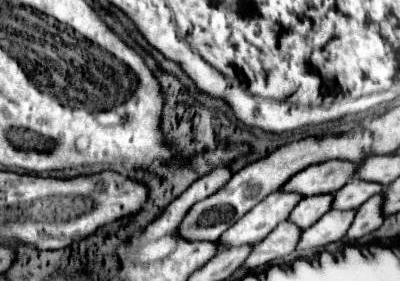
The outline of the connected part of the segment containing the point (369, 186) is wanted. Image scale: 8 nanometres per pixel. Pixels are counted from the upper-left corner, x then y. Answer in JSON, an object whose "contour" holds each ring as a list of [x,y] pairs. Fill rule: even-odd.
{"contour":[[[352,179],[346,183],[334,197],[334,209],[358,209],[364,201],[368,201],[372,195],[380,193],[384,187],[374,181],[356,181]]]}

